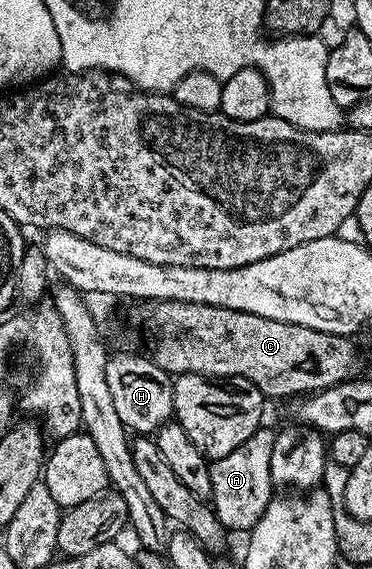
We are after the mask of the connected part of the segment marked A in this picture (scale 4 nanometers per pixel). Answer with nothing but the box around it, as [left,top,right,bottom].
[211,425,276,532]

